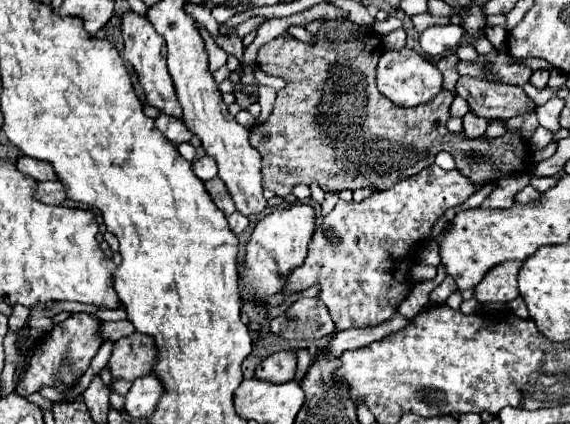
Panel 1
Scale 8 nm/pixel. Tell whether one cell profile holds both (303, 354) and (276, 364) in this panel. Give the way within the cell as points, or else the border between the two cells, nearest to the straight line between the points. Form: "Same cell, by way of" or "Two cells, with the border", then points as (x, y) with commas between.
Two cells, with the border (294, 381), (298, 367), (296, 351)

